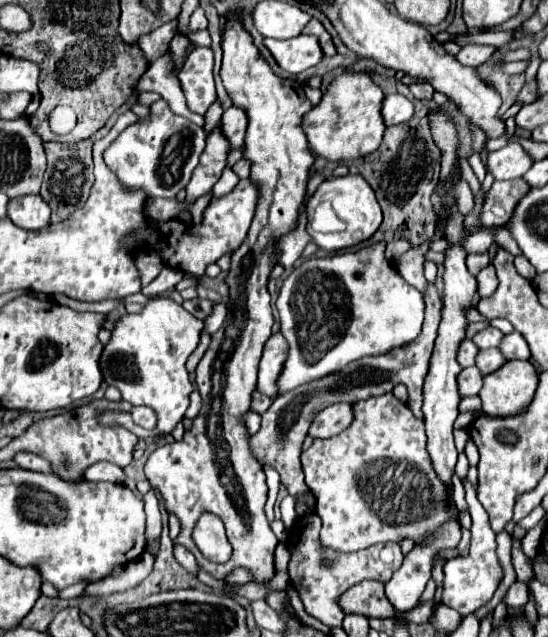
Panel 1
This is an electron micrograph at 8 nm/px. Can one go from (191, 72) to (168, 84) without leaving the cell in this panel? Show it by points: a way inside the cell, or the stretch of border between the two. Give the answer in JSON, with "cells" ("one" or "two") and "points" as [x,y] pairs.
{"cells":"two","points":[[178,71],[177,76],[180,80],[184,97],[186,97],[188,109],[192,113],[205,116]]}

